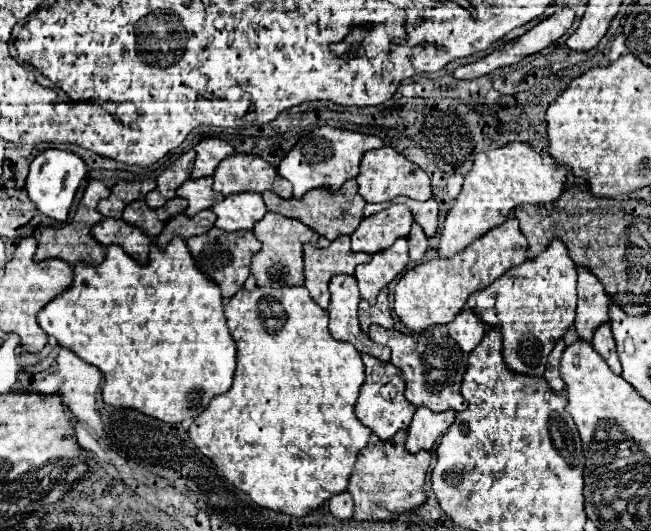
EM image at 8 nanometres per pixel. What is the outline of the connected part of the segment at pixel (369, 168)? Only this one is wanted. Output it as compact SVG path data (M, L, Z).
M384 146L380 150L370 150L362 156L360 174L356 176L356 182L358 182L358 192L366 202L390 202L398 196L408 196L420 202L432 198L430 178L426 176L426 172L416 164L412 164L410 160L406 160L390 146Z

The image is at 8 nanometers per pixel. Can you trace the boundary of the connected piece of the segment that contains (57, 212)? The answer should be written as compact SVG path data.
M46 150L32 160L30 174L26 178L24 188L38 212L42 212L44 216L50 216L58 222L64 222L68 216L68 210L70 210L70 204L74 200L76 188L84 176L86 176L86 164L80 156L66 152L66 150Z

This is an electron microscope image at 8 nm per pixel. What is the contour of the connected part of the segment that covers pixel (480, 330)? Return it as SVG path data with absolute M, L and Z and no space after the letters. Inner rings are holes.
M468 310L460 312L446 328L464 354L470 354L476 348L476 344L482 342L486 332L486 326L480 322L480 318Z

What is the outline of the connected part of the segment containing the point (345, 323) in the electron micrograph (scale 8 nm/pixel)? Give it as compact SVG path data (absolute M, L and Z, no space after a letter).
M338 274L330 280L330 334L342 342L354 344L360 354L370 354L382 362L390 362L390 348L374 344L358 324L358 284L354 276Z

